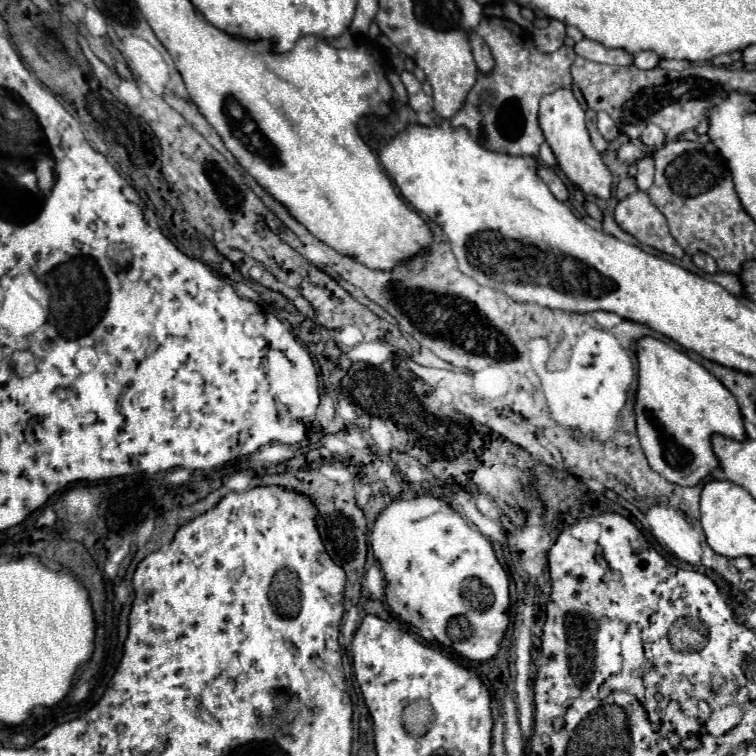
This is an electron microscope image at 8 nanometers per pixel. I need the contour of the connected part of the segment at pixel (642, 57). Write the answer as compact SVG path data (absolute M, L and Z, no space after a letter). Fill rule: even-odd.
M642 51L634 59L634 65L638 69L656 69L658 63L660 63L660 57L656 53L652 53L652 51Z

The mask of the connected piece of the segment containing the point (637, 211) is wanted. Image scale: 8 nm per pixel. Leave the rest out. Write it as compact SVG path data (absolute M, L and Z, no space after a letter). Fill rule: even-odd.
M636 191L618 201L614 217L616 223L626 233L634 235L640 243L678 259L684 255L684 249L680 249L680 245L668 231L666 217L652 205L646 191Z

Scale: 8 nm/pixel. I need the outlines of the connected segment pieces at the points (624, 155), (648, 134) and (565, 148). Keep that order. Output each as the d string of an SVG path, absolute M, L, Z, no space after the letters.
M628 141L618 149L617 156L623 162L634 163L634 161L638 161L644 157L644 152L641 151L638 145Z
M646 125L642 135L640 135L640 141L648 147L654 147L654 149L660 149L660 145L664 145L664 133L658 125Z
M558 89L552 95L544 95L540 99L540 129L544 133L546 143L556 155L557 167L563 177L578 185L584 193L596 195L602 199L610 197L612 191L612 175L602 163L600 153L594 149L590 135L586 131L586 121L584 121L584 109L576 101L570 89Z

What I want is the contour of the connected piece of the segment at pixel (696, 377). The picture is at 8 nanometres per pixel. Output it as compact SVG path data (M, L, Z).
M642 337L636 341L638 391L634 401L636 431L650 467L664 479L692 487L698 485L710 469L718 467L710 437L722 433L732 439L746 439L742 415L732 393L700 363L668 343Z

